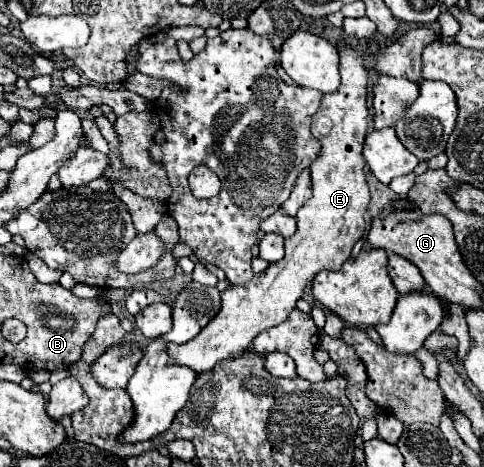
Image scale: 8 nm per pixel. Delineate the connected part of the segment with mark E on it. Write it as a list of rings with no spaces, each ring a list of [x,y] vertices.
[[[344,39],[338,41],[338,51],[340,51],[342,83],[340,83],[338,91],[322,97],[322,103],[312,117],[312,135],[320,141],[322,151],[318,155],[318,161],[314,161],[310,165],[312,199],[306,201],[306,205],[302,205],[302,209],[298,211],[298,231],[294,233],[294,237],[284,241],[286,255],[280,261],[270,263],[266,267],[266,271],[262,271],[258,277],[254,277],[254,281],[250,281],[250,285],[244,285],[244,287],[230,285],[222,293],[222,305],[220,305],[218,315],[192,341],[182,343],[182,345],[176,345],[176,343],[166,345],[166,353],[176,365],[184,365],[184,367],[194,369],[194,373],[202,373],[202,371],[210,371],[216,363],[220,363],[224,359],[240,357],[258,333],[270,329],[272,325],[286,321],[290,311],[296,307],[296,301],[304,295],[306,283],[312,281],[318,271],[338,271],[340,265],[344,265],[344,261],[350,257],[354,243],[358,239],[362,239],[362,235],[366,231],[364,213],[366,213],[368,201],[370,201],[370,191],[368,191],[366,171],[364,171],[366,161],[362,157],[362,147],[364,147],[364,139],[368,133],[366,97],[368,97],[368,75],[370,75],[370,71],[366,67],[364,55],[360,51],[352,49]]]

